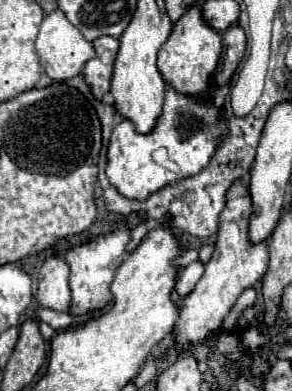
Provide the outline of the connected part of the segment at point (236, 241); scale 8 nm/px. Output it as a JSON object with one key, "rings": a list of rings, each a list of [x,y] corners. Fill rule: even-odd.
{"rings":[[[235,179],[227,191],[227,203],[219,219],[219,233],[211,261],[205,265],[205,273],[197,283],[195,291],[189,297],[183,297],[179,303],[179,321],[175,327],[175,339],[179,347],[197,345],[203,337],[221,329],[223,319],[229,309],[235,305],[237,297],[253,287],[267,271],[269,251],[267,239],[253,243],[249,239],[249,217],[251,217],[251,199],[243,179]]]}

